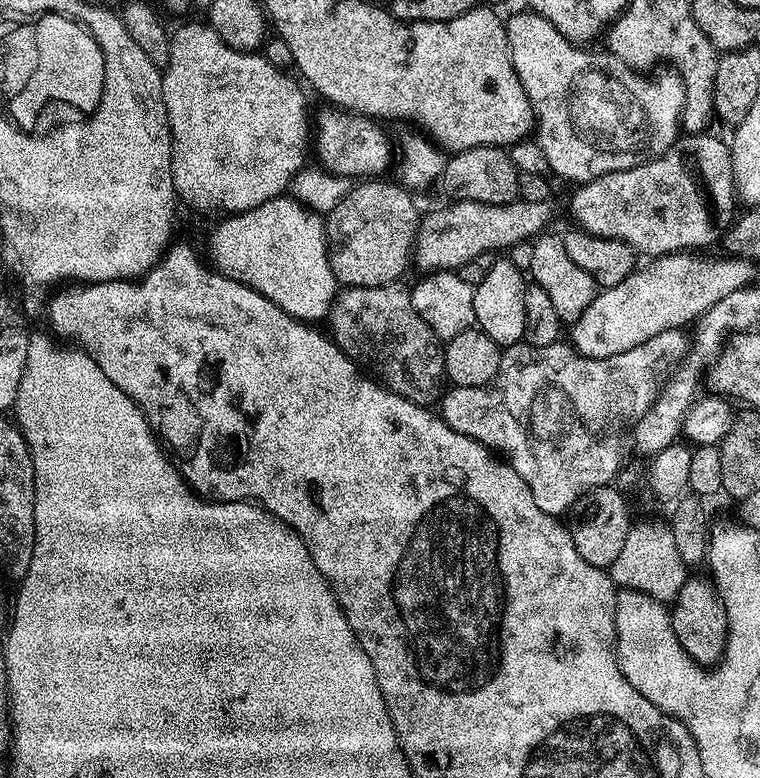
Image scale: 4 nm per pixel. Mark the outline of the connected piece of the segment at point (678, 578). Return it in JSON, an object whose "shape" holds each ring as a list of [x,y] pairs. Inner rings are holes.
{"shape":[[[646,520],[629,529],[626,543],[608,569],[613,583],[621,589],[634,589],[654,597],[659,603],[675,601],[688,577],[688,565],[676,547],[671,527],[664,521]]]}

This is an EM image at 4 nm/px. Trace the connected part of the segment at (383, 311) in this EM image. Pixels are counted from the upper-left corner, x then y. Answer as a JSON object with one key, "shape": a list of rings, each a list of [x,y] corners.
{"shape":[[[396,284],[373,288],[345,287],[328,309],[327,331],[333,342],[348,355],[349,360],[355,360],[361,369],[371,373],[388,391],[396,392],[415,404],[432,406],[446,391],[442,341],[434,334],[434,330],[430,330],[430,326],[418,314],[418,310],[414,310],[411,291],[407,287],[405,289],[400,287]]]}

